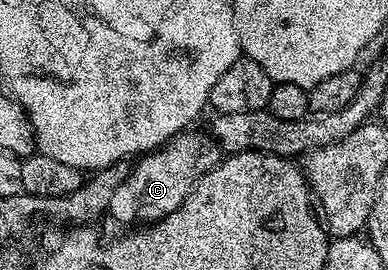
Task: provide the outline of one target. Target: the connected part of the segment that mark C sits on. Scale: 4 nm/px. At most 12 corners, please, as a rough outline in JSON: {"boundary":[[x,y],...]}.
{"boundary":[[184,130],[134,161],[107,212],[146,226],[219,165],[206,131]]}

